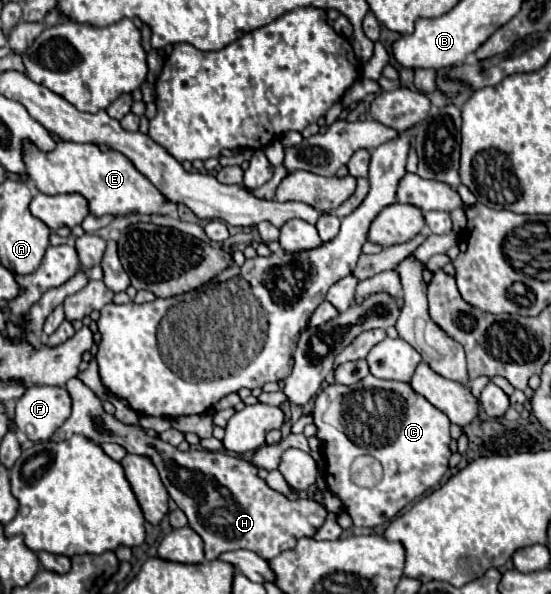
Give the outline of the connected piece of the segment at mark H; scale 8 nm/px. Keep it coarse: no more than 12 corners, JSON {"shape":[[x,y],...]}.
{"shape":[[76,377],[52,441],[84,435],[148,457],[206,559],[272,559],[326,509],[272,491],[256,467],[178,451],[126,425]]}

